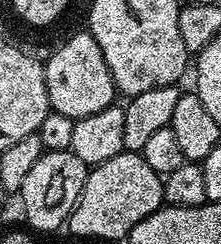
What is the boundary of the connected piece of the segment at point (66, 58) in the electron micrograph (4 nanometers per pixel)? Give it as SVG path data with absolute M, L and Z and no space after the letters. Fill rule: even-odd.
M89 30L73 33L45 60L43 73L51 111L65 114L65 118L73 121L89 118L89 114L97 114L97 110L105 110L116 103L115 83L109 74L109 66L105 66L105 54L101 54L101 46L97 46L97 38L93 38Z

